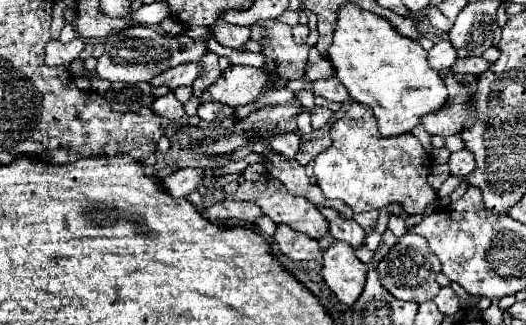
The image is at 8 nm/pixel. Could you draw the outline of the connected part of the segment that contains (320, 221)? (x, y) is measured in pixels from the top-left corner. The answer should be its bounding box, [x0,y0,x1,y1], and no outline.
[224,176,328,240]

